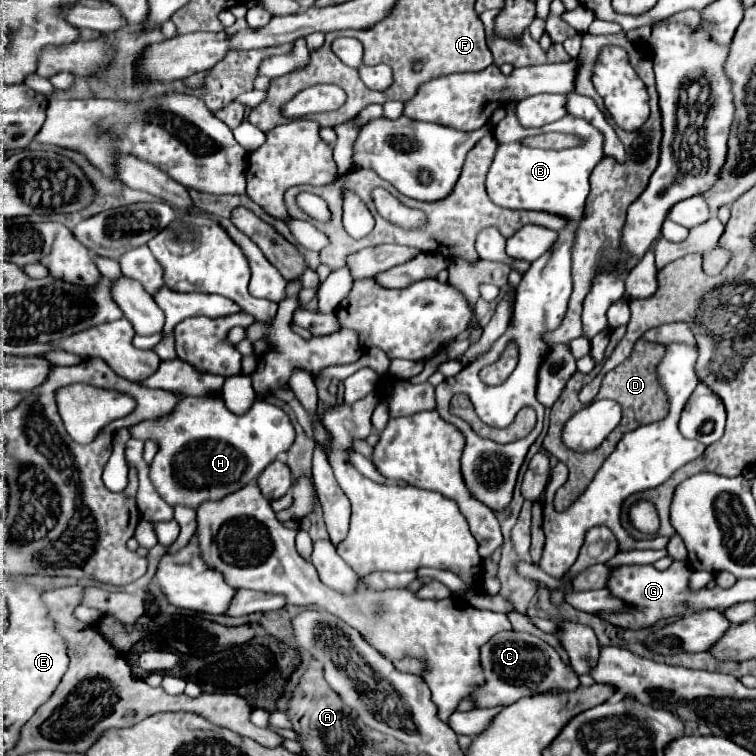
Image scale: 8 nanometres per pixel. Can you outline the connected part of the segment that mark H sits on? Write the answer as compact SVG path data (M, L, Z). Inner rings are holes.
M221 395L183 399L173 413L131 427L131 435L141 441L159 441L161 449L151 463L151 481L171 507L187 505L193 509L207 499L225 497L253 483L295 441L295 429L279 407L255 401L245 415L235 415L225 407Z

